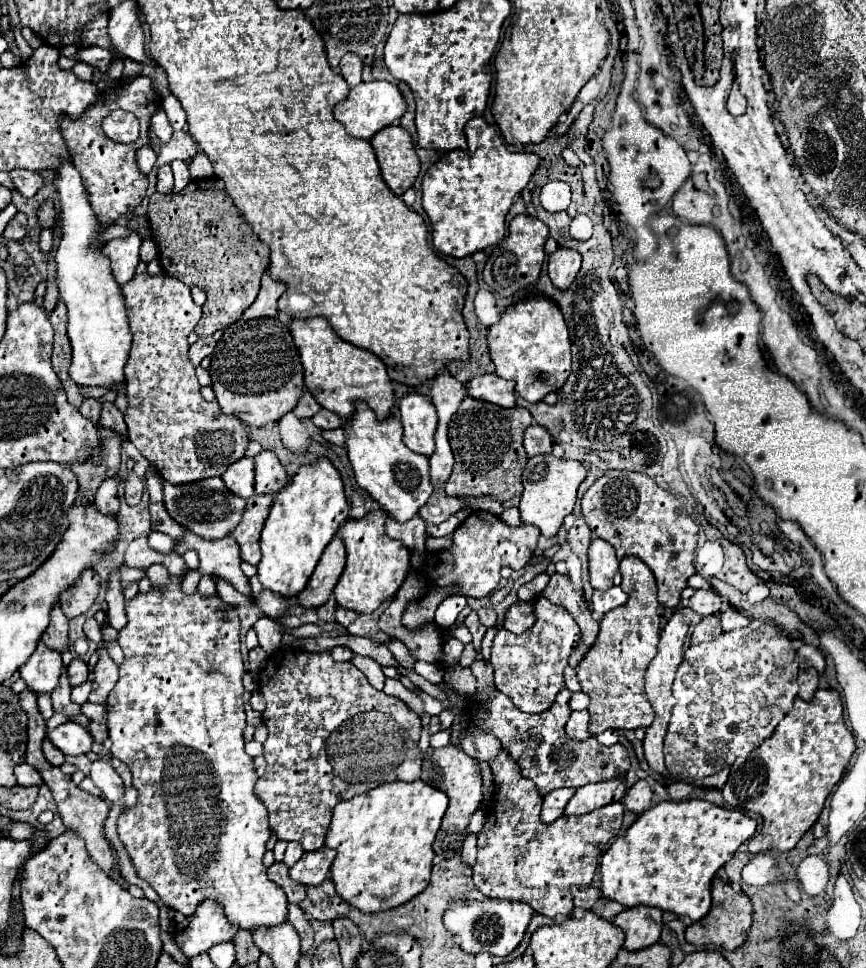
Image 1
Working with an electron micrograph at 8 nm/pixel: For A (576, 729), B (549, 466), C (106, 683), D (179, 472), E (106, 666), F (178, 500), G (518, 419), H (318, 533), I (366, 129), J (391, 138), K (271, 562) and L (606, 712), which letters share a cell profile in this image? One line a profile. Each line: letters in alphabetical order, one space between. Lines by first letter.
A
B
C E
D
F
G
H K
I
J
L

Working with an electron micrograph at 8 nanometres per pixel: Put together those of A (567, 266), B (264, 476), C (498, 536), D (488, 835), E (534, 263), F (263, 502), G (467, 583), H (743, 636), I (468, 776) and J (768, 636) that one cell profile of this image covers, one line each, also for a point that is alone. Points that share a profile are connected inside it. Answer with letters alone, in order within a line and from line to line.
A
B
C G
D
E
F
H J
I

